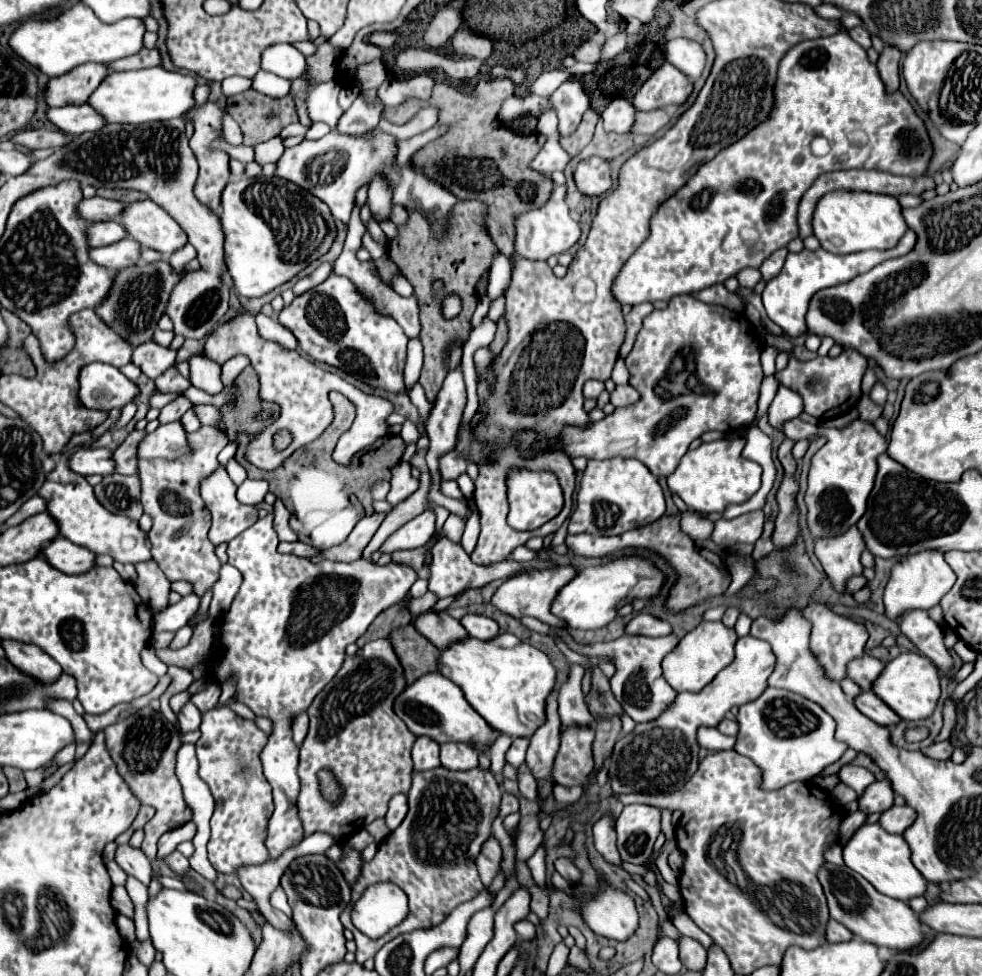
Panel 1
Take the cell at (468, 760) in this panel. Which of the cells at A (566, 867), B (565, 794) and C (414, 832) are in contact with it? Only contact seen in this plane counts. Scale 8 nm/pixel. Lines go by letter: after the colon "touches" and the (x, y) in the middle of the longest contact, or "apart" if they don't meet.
A: apart
B: apart
C: touches (457, 770)

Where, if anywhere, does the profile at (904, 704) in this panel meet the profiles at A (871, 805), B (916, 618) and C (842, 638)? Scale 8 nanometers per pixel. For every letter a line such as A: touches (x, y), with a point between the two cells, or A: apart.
A: apart
B: touches (929, 659)
C: apart

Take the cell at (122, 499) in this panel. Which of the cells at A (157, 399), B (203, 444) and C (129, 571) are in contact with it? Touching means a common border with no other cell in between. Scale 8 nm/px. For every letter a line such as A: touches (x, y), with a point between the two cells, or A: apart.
A: apart
B: touches (140, 493)
C: apart

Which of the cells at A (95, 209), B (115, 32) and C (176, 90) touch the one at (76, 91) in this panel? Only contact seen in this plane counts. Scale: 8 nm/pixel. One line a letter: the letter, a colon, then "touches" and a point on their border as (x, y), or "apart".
A: apart
B: touches (77, 66)
C: touches (97, 86)

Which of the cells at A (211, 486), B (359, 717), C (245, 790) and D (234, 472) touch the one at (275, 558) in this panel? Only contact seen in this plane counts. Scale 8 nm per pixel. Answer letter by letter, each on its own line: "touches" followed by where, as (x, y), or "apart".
A: touches (244, 531)
B: touches (298, 793)
C: touches (271, 795)
D: apart

